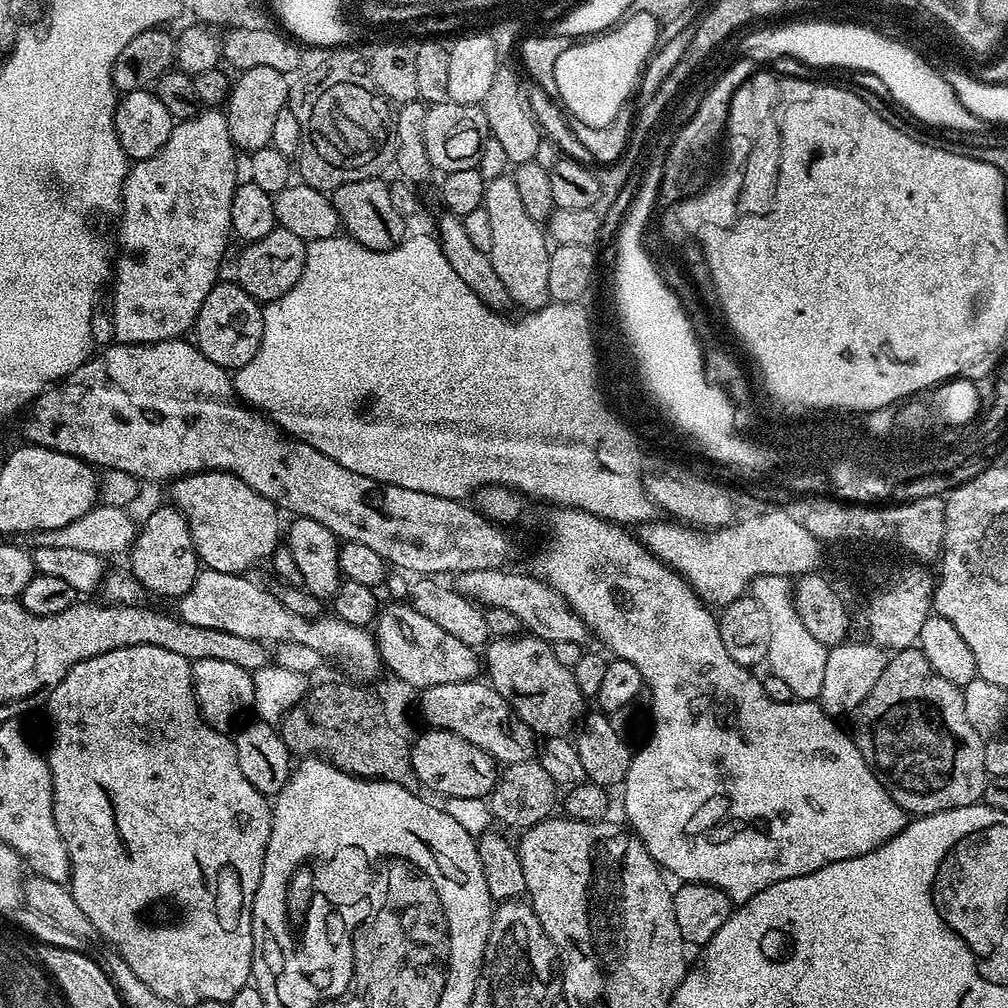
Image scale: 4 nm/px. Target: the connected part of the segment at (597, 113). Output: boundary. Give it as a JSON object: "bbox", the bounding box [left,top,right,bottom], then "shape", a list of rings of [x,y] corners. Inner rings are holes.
{"bbox":[554,10,661,126],"shape":[[[636,10],[603,34],[574,42],[568,50],[560,53],[554,66],[554,92],[567,115],[586,126],[610,126],[610,122],[614,122],[616,115],[629,103],[628,95],[637,91],[645,71],[644,63],[656,48],[660,28],[661,21],[654,14]]]}

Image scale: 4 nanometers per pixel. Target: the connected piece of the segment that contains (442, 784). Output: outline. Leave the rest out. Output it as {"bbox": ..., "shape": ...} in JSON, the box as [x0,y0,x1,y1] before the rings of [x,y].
{"bbox":[411,728,498,798],"shape":[[[428,728],[415,741],[411,741],[414,774],[425,789],[437,792],[440,798],[487,797],[498,779],[498,764],[490,754],[478,750],[470,742],[458,738],[453,732],[441,728]]]}

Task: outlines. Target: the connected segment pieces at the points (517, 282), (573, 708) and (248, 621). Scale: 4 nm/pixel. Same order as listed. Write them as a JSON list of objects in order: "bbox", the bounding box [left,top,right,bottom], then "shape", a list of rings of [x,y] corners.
[{"bbox":[483,174,550,310],"shape":[[[505,174],[485,183],[483,207],[490,217],[490,250],[487,254],[513,305],[521,304],[524,310],[543,308],[550,300],[550,240],[545,229],[526,214],[511,175]]]},{"bbox":[482,634,586,737],"shape":[[[521,634],[493,639],[483,649],[482,664],[486,669],[487,683],[491,684],[494,690],[498,690],[502,698],[506,698],[509,709],[516,713],[519,720],[526,722],[526,726],[530,726],[530,730],[535,732],[537,737],[568,736],[577,727],[581,717],[585,715],[586,697],[578,690],[578,682],[574,682],[572,669],[564,668],[562,662],[554,658],[552,645],[538,636]]]},{"bbox":[179,568,382,682],"shape":[[[204,568],[196,575],[194,586],[179,597],[180,619],[190,622],[190,626],[210,626],[210,630],[226,630],[226,634],[239,634],[242,638],[267,642],[272,646],[290,642],[310,646],[318,650],[321,658],[328,659],[329,656],[344,664],[345,670],[353,676],[349,677],[356,682],[368,682],[364,680],[372,680],[382,672],[380,649],[371,631],[350,626],[350,622],[342,622],[335,614],[321,614],[314,620],[302,618],[302,614],[286,610],[274,592],[267,592],[262,585],[248,578],[244,574],[226,574]]]}]

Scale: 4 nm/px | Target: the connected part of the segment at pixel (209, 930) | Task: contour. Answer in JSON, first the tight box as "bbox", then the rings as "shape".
{"bbox":[46,646,272,1006],"shape":[[[122,646],[75,664],[66,678],[58,681],[48,693],[47,704],[48,720],[52,723],[52,745],[46,748],[46,759],[52,771],[54,822],[70,854],[70,887],[74,902],[78,902],[86,918],[94,922],[94,930],[98,930],[100,940],[113,944],[115,953],[166,1003],[171,1006],[194,1006],[198,1002],[222,1002],[227,1005],[238,990],[246,987],[252,974],[252,914],[246,909],[254,902],[254,894],[262,878],[264,855],[272,829],[272,804],[269,797],[263,796],[250,786],[250,782],[246,782],[246,774],[242,774],[242,766],[238,766],[235,743],[200,717],[200,707],[192,689],[190,661],[182,658],[182,654],[162,650],[162,646]]]}

